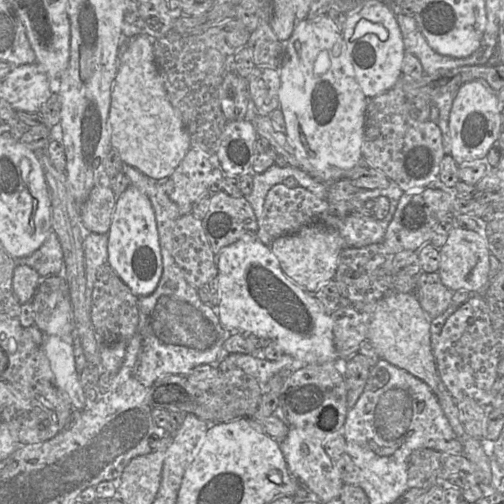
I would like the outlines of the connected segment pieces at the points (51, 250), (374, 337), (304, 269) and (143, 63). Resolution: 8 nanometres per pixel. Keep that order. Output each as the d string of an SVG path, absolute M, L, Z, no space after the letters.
M51 231L45 242L29 256L14 258L16 266L28 265L35 269L41 278L63 275L64 256L57 234Z
M386 293L375 305L371 314L367 341L371 343L380 359L404 369L430 386L455 435L463 446L463 456L475 466L476 483L483 491L483 496L492 495L496 489L490 486L492 469L490 459L486 455L482 442L465 431L460 419L456 400L451 396L438 372L432 351L430 337L431 319L422 309L414 293Z
M323 223L307 225L294 234L280 236L270 246L285 274L310 294L315 294L320 286L334 279L339 256L344 248L340 232Z
M145 33L134 37L120 60L112 86L110 142L124 163L149 178L167 179L190 149L190 136L167 95L155 62L153 40Z

